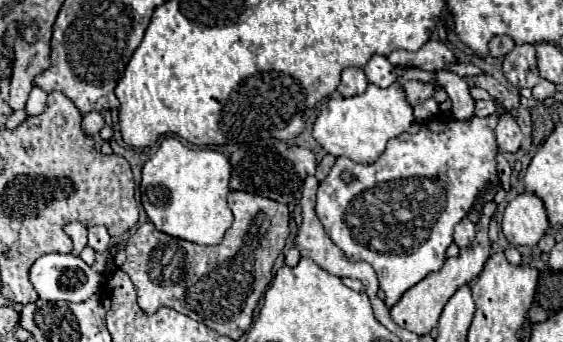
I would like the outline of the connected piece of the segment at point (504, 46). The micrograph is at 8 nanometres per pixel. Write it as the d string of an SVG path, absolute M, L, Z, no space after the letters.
M494 36L488 48L490 48L490 56L506 56L514 48L514 42L508 36Z

